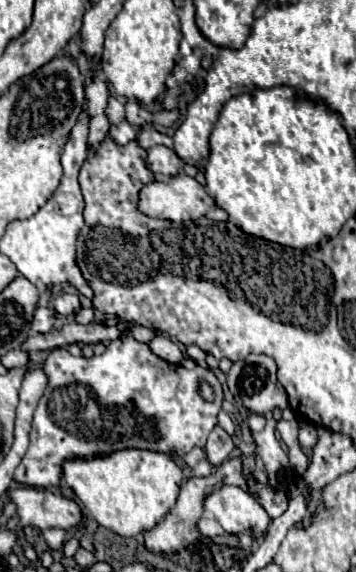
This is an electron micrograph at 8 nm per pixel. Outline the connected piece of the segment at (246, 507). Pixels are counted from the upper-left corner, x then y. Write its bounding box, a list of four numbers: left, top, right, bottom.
[204,486,270,536]

